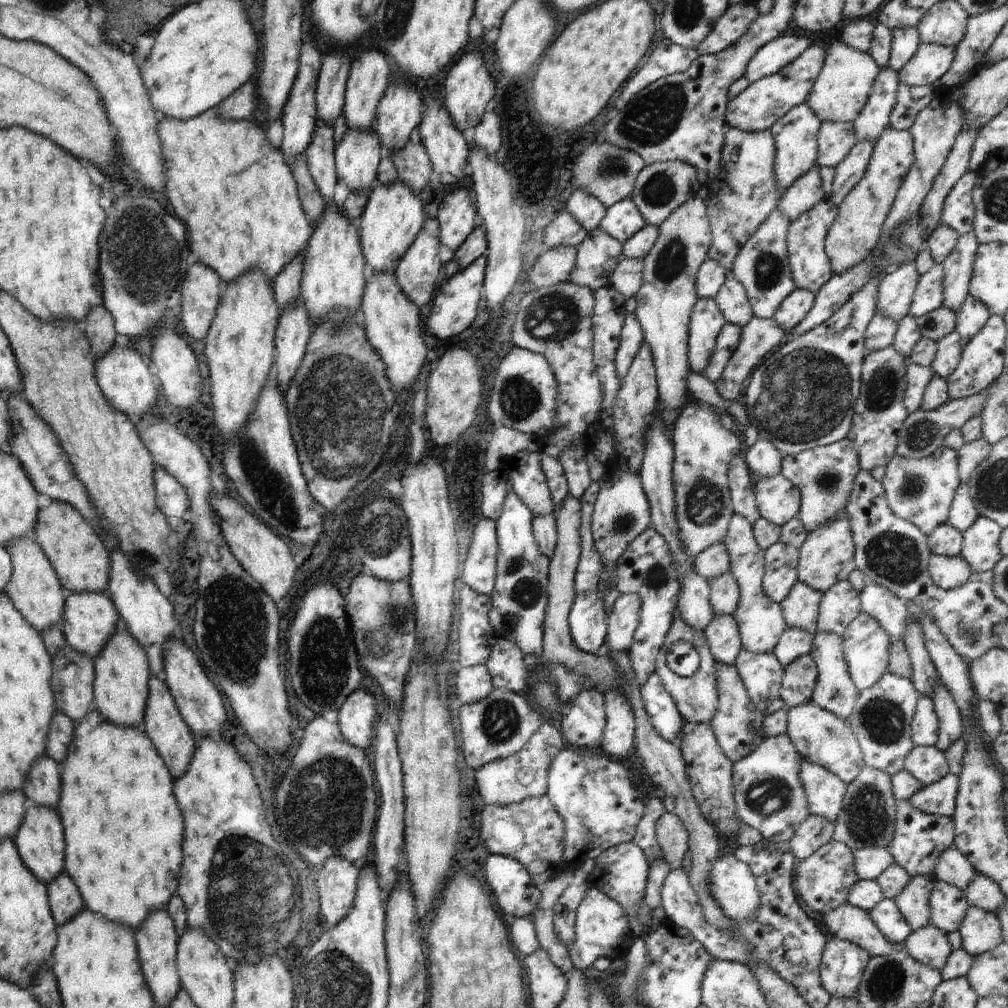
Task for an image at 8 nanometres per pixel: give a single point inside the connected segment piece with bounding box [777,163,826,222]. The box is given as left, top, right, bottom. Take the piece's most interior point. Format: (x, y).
(806, 191)

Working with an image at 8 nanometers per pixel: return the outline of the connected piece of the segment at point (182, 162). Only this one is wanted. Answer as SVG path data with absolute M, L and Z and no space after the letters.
M208 110L192 120L184 120L184 122L174 122L174 120L166 120L166 118L160 118L160 126L158 126L158 136L160 136L160 142L162 142L162 150L164 150L164 156L166 156L166 170L170 172L168 176L168 198L170 198L170 204L172 204L172 210L174 210L174 216L180 218L180 222L186 226L188 230L188 246L190 246L190 252L196 254L198 260L203 266L214 270L214 273L220 278L222 286L234 283L237 279L240 279L246 272L257 269L262 272L265 280L270 283L274 281L274 278L284 270L284 268L294 260L296 256L301 256L308 247L310 238L313 236L314 228L309 226L307 215L302 207L302 202L299 198L299 191L296 180L293 173L288 166L288 162L285 156L282 156L278 150L274 150L264 132L260 128L256 128L252 122L248 120L240 120L240 122L226 122L226 120L220 120L216 116L216 110Z

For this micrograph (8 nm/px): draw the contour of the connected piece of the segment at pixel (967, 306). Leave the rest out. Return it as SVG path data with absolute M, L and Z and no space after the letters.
M969 294L955 313L955 331L960 337L972 339L986 325L990 316L984 302Z

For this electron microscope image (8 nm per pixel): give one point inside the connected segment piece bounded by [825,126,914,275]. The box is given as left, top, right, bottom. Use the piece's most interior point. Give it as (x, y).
(853, 236)

